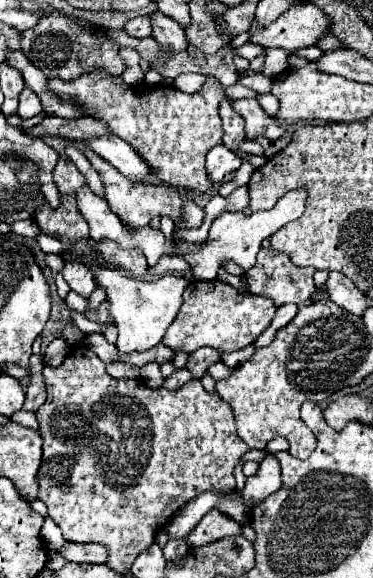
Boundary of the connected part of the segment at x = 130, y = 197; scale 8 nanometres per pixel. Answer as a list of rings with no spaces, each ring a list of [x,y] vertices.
[[[82,142],[80,144],[80,150],[84,152],[84,156],[92,162],[92,166],[96,168],[96,172],[100,174],[100,180],[104,184],[104,192],[106,192],[106,200],[110,202],[110,208],[114,214],[118,214],[118,218],[128,224],[128,228],[132,228],[134,232],[142,226],[148,226],[148,222],[154,218],[154,216],[170,216],[174,220],[174,230],[178,230],[178,224],[182,222],[182,198],[178,194],[176,188],[170,188],[170,186],[158,186],[158,184],[152,184],[152,182],[132,182],[130,178],[122,176],[112,164],[108,164],[106,160],[102,160],[100,156],[96,156],[92,150],[88,150]]]

